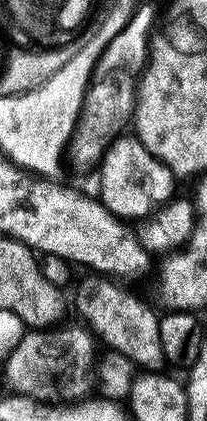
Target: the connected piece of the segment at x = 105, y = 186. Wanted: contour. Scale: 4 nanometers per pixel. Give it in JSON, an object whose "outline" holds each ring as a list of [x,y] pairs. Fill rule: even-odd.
{"outline":[[[137,137],[122,138],[115,138],[102,157],[100,164],[102,192],[100,192],[100,198],[102,204],[119,219],[138,221],[175,198],[176,176],[170,172],[168,165],[164,165],[155,155],[148,153],[148,149],[144,149],[144,145]]]}

